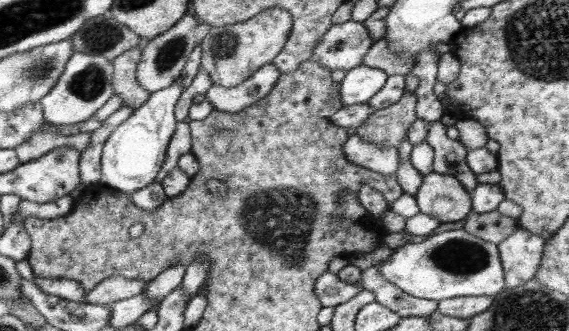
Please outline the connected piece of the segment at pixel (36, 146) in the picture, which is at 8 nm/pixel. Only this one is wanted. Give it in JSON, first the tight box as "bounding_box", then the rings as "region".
{"bounding_box":[16,120,90,163],"region":[[[45,120],[43,128],[34,132],[26,142],[16,146],[17,157],[21,163],[36,160],[44,154],[48,154],[50,150],[54,148],[76,148],[76,150],[82,152],[88,143],[90,142],[90,133],[82,133],[79,137],[67,137],[62,134],[58,134],[57,126],[48,124]]]}

